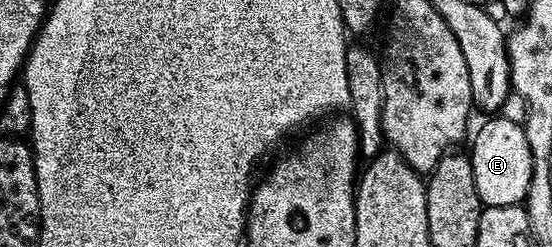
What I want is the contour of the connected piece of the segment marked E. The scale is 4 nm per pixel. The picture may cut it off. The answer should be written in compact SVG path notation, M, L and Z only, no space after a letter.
M491 117L471 141L469 154L480 203L484 207L522 204L529 193L533 177L533 153L526 126L502 117Z

